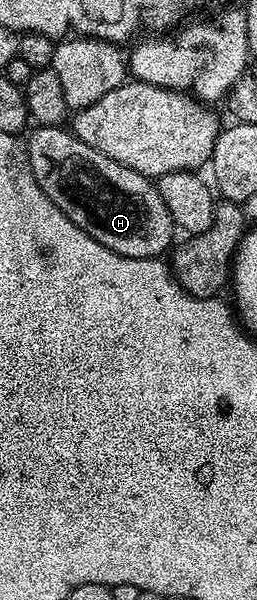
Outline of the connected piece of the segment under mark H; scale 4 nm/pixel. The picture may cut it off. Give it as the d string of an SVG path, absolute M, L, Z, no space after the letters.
M40 125L33 130L35 133L31 135L30 141L25 142L26 159L28 168L32 171L34 182L40 183L42 194L48 195L51 206L60 211L64 211L65 217L72 219L72 223L76 223L76 227L80 227L88 235L92 235L92 239L96 239L96 243L104 243L104 247L108 247L112 251L116 251L125 257L156 257L161 258L162 252L166 248L171 248L170 240L176 234L176 226L172 215L168 211L168 207L164 207L164 199L160 199L160 191L157 184L151 178L140 175L132 167L124 167L124 163L116 163L116 159L108 159L108 155L104 155L100 151L96 151L92 147L88 147L88 143L80 140L74 132L62 125Z

